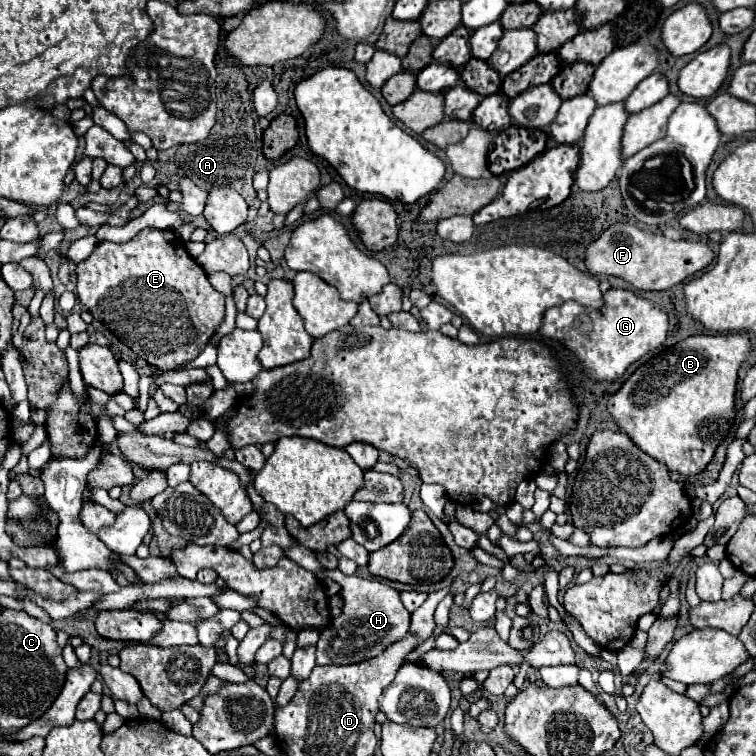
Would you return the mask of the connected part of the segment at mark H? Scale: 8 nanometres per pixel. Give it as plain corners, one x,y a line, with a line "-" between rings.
322,570
318,580
334,580
342,586
342,598
346,602
344,612
320,632
316,644
316,664
358,664
382,654
392,642
398,642
406,636
410,626
410,612
402,606
400,596
386,582
364,580
360,576
344,576
340,570

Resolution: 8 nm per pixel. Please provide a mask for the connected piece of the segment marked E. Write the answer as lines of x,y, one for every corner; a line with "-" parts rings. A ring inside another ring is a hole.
144,228
126,244
100,242
94,252
76,266
80,304
132,352
156,370
176,370
194,360
224,320
224,294
214,290
208,276
190,258
184,242
172,230

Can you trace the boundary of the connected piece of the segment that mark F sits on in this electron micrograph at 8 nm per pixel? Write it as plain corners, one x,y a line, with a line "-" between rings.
624,222
610,226
586,250
586,268
590,274
618,276
638,290
668,290
706,268
712,260
714,252
704,242
668,240
662,234
646,234
640,228

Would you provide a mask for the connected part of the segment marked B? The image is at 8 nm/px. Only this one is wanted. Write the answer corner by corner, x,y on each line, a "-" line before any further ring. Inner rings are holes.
716,334
716,336
688,336
686,340
674,344
660,356
642,364
624,386
610,396
608,412
616,424
652,458
664,462
672,472
682,476
700,474
710,460
714,458
720,442
730,434
732,424
736,422
736,380
742,362
746,362
752,352
752,342
748,334

